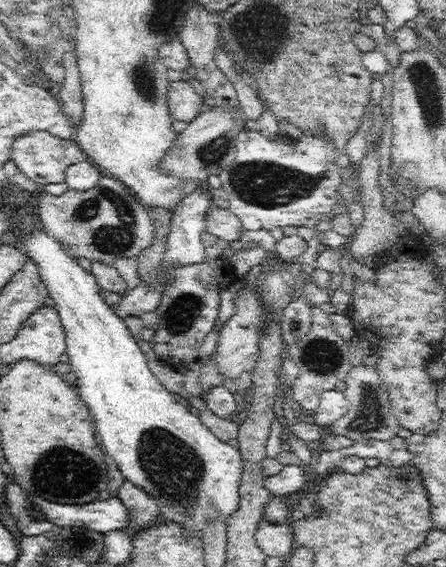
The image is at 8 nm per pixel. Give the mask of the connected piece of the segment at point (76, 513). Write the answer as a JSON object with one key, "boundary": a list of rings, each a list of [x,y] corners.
{"boundary":[[[118,495],[82,505],[52,503],[32,496],[32,503],[43,511],[48,521],[59,528],[83,525],[105,535],[113,530],[127,531],[132,521]]]}

